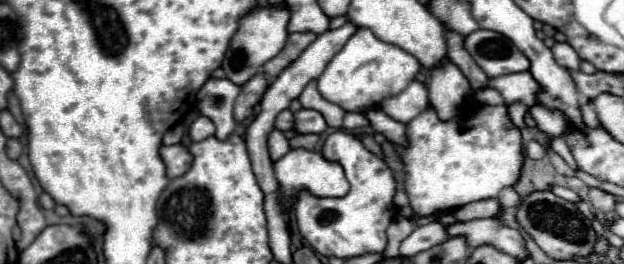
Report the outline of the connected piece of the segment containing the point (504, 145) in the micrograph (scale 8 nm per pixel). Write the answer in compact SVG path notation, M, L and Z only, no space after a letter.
M483 106L477 112L467 108L451 122L441 122L435 110L427 108L423 114L419 114L415 120L407 124L407 138L409 138L409 146L401 150L401 158L405 162L405 172L407 172L405 190L415 214L427 216L433 214L435 210L453 210L469 202L497 198L497 194L503 188L513 186L519 178L519 170L523 164L521 134L507 118L505 106Z

